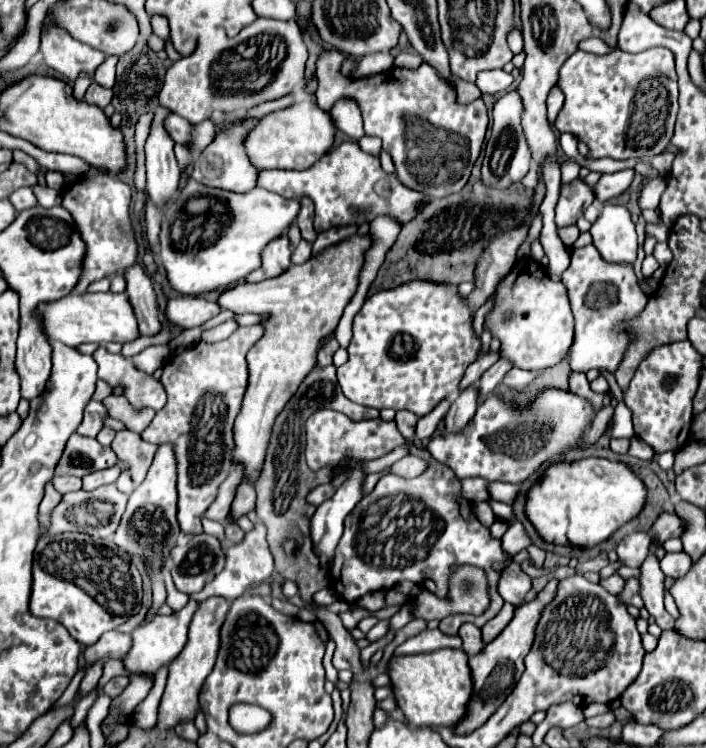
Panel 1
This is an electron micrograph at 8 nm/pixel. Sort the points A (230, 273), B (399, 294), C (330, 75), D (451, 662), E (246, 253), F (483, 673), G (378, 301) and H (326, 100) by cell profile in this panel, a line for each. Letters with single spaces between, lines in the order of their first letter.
A E
B G
C H
D
F

